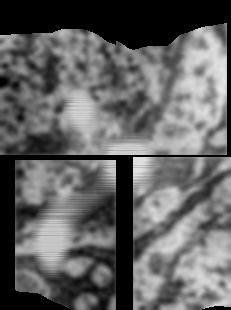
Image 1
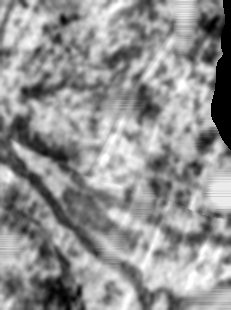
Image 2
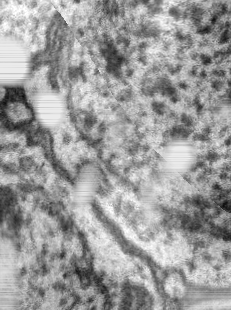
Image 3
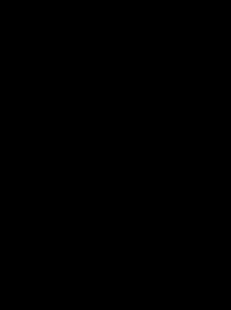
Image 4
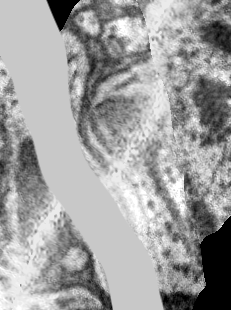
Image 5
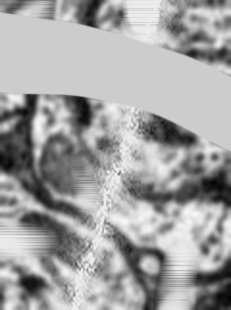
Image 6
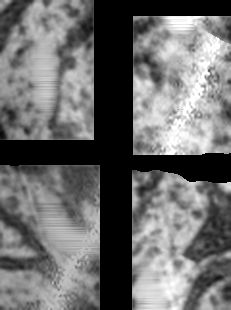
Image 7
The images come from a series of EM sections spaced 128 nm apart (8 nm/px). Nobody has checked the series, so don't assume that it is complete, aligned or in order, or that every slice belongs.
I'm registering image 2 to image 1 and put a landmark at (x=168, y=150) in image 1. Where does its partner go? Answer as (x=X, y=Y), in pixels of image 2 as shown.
(x=146, y=255)

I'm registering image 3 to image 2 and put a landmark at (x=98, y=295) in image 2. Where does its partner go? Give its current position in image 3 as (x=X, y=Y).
(x=115, y=274)

